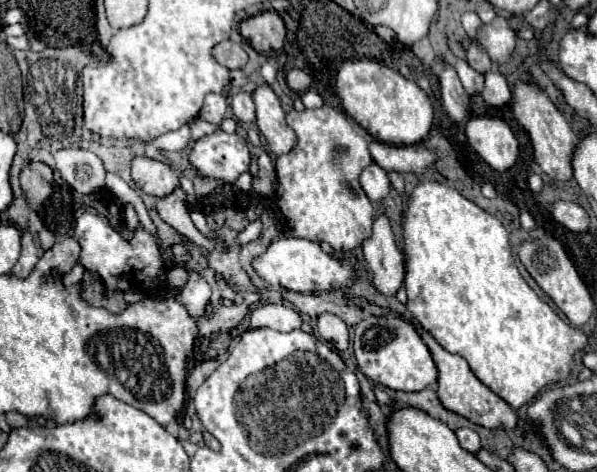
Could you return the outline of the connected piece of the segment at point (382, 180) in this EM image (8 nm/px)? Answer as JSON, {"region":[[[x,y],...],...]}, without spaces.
{"region":[[[370,163],[362,173],[360,173],[360,185],[364,193],[368,195],[370,201],[380,201],[388,195],[390,191],[390,179],[388,173],[378,167],[376,163]]]}

